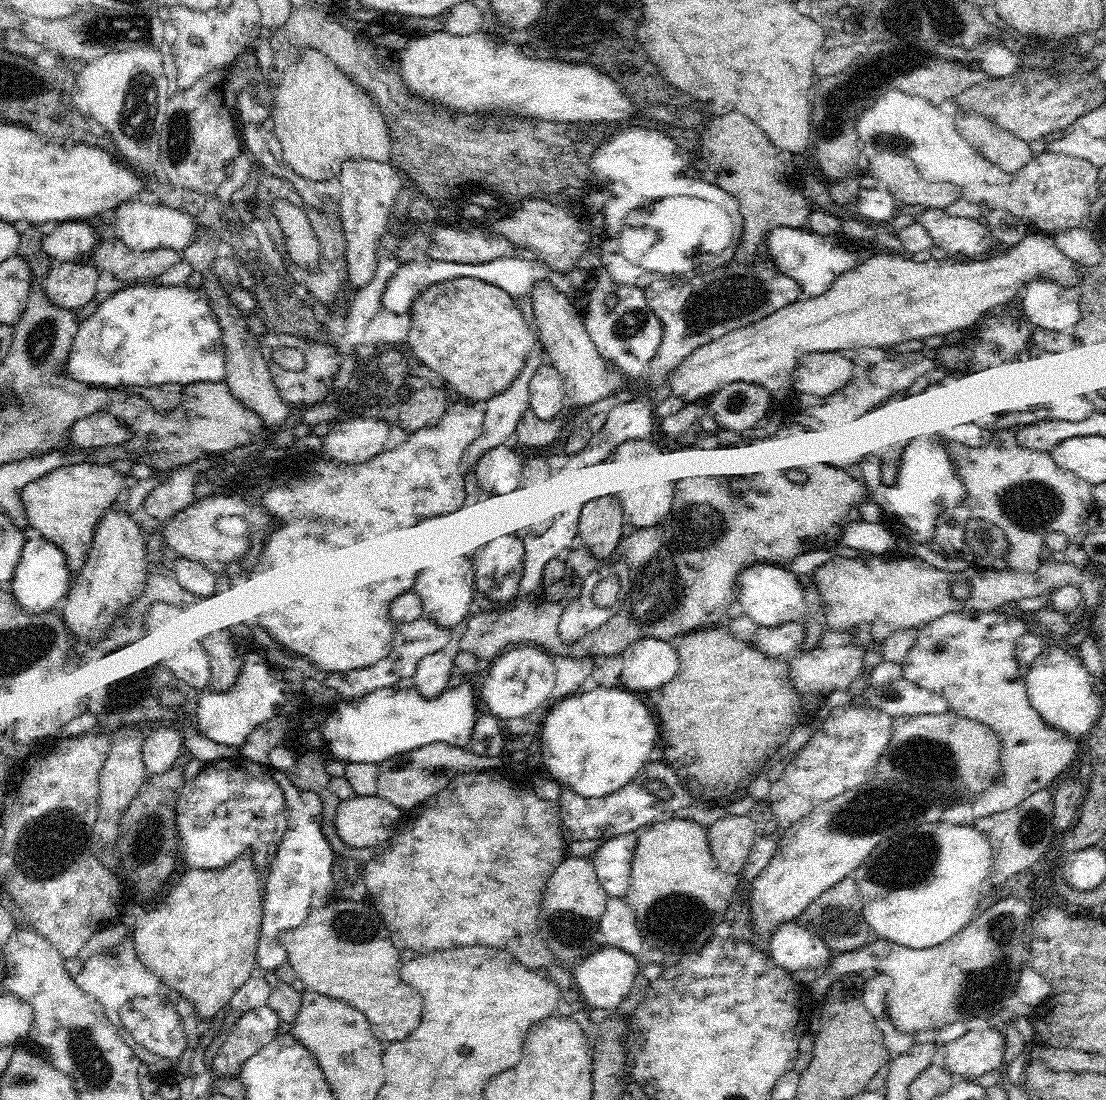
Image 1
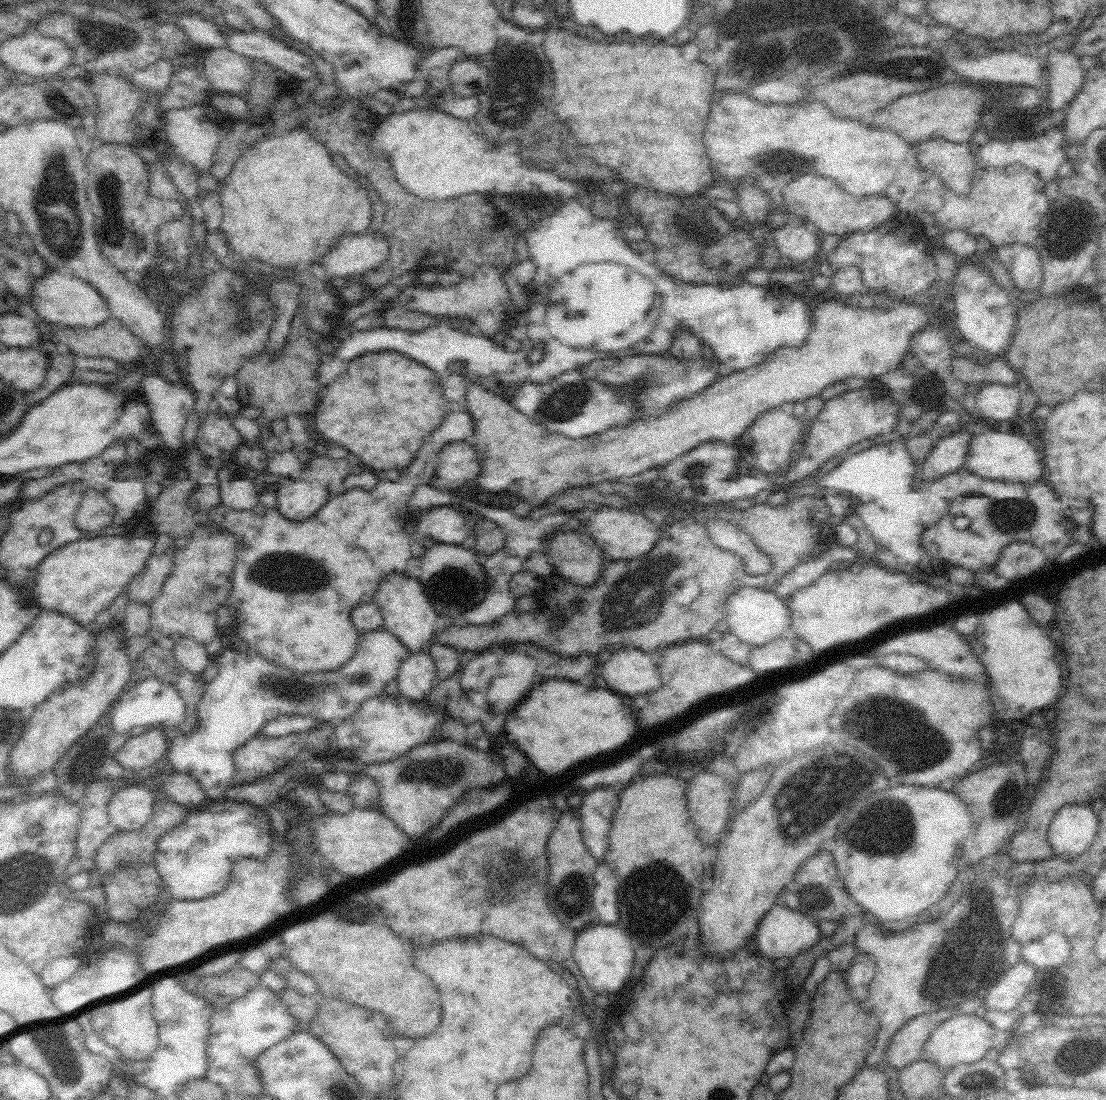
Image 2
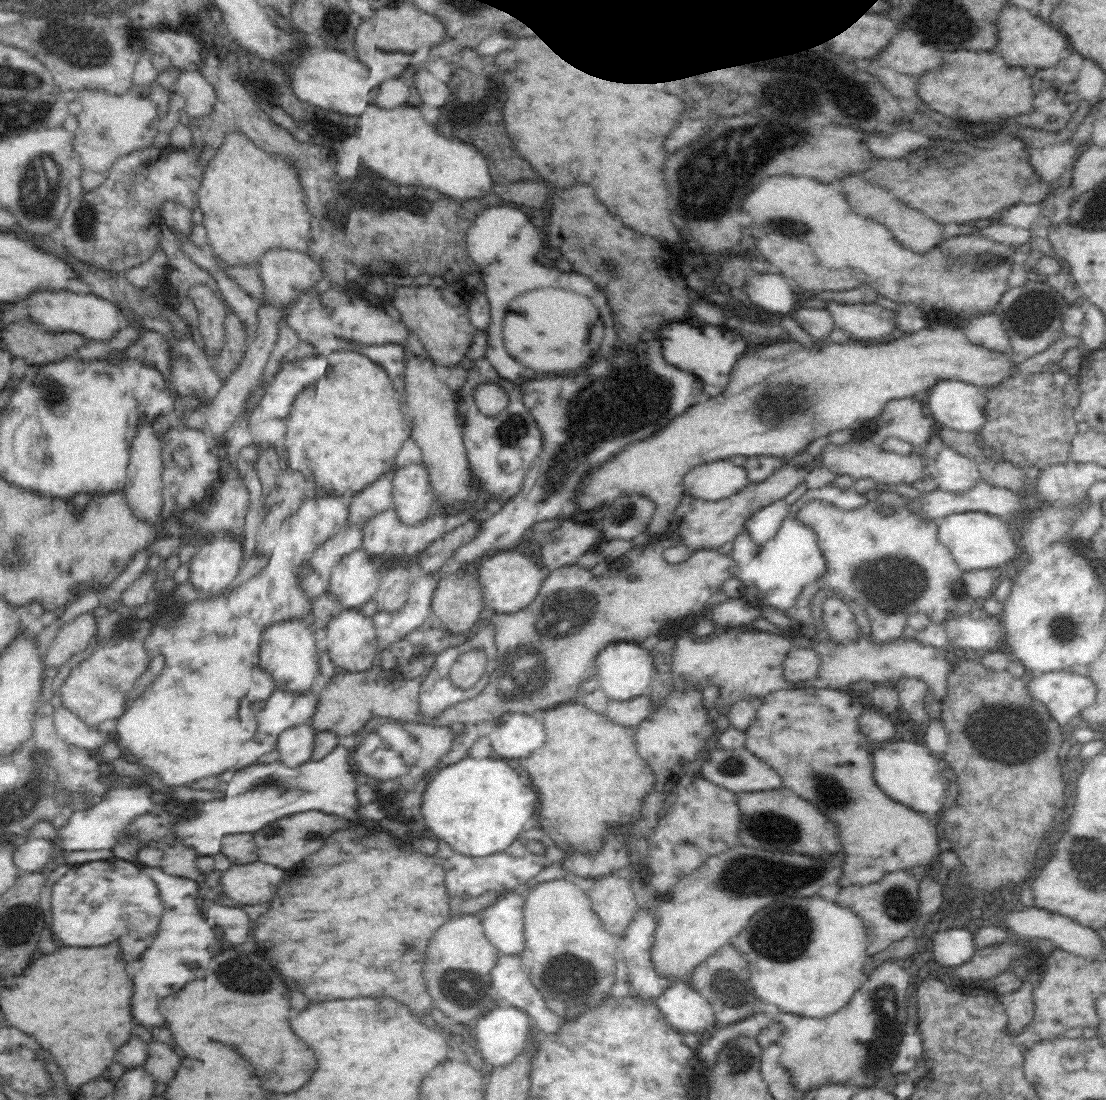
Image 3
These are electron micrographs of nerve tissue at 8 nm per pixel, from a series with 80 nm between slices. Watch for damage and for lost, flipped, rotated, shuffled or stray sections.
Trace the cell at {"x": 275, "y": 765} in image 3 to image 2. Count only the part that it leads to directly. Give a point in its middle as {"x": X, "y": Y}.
{"x": 384, "y": 726}

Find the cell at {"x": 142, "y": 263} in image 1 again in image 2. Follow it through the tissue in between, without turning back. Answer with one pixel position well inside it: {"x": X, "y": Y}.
{"x": 112, "y": 340}

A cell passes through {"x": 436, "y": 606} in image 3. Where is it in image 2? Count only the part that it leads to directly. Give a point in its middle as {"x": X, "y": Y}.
{"x": 575, "y": 557}

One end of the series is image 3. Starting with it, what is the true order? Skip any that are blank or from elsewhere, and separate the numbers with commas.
3, 1, 2

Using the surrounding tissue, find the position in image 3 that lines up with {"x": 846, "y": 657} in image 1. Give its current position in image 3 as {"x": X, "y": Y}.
{"x": 689, "y": 729}

